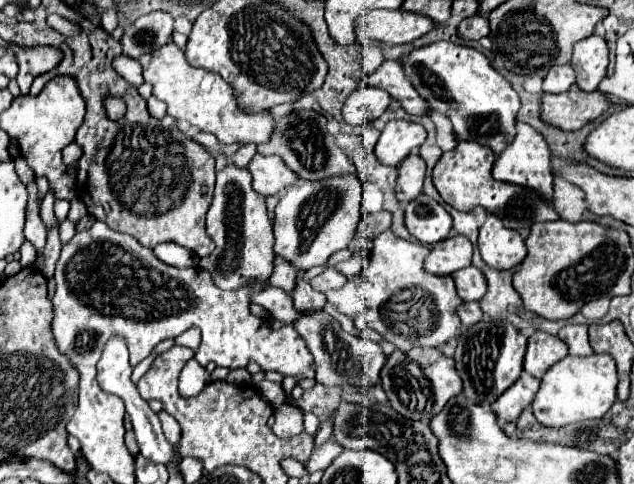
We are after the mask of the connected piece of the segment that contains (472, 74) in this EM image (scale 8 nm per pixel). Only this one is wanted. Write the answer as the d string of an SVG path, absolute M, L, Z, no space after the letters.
M436 41L410 51L400 63L414 89L428 103L430 111L442 113L452 121L458 141L476 141L498 155L514 139L520 99L500 73L492 73L496 69L492 69L486 55L466 45Z

